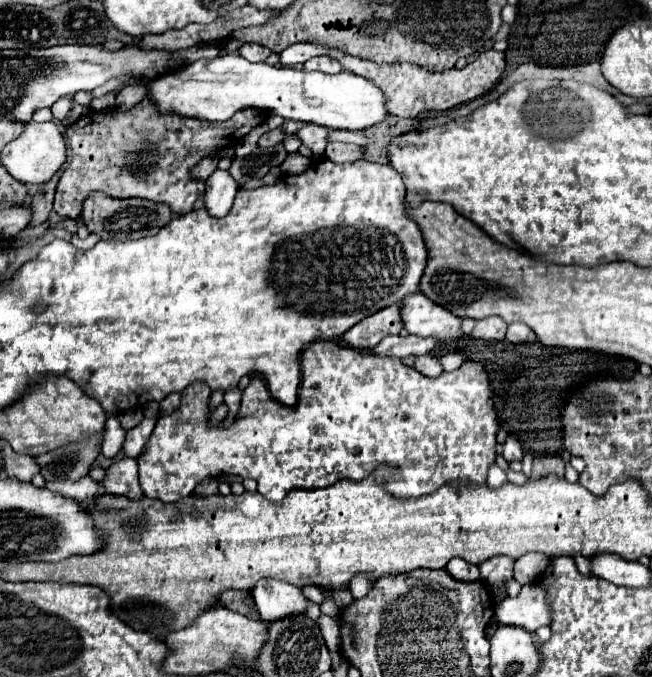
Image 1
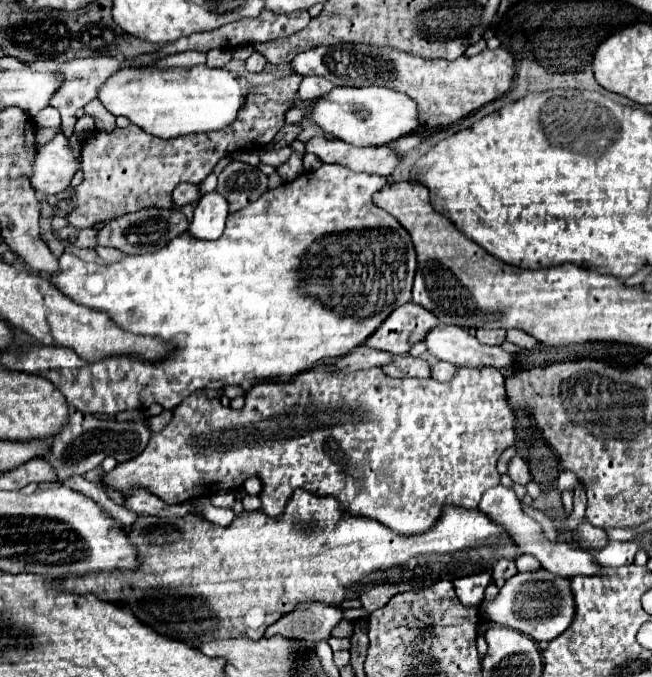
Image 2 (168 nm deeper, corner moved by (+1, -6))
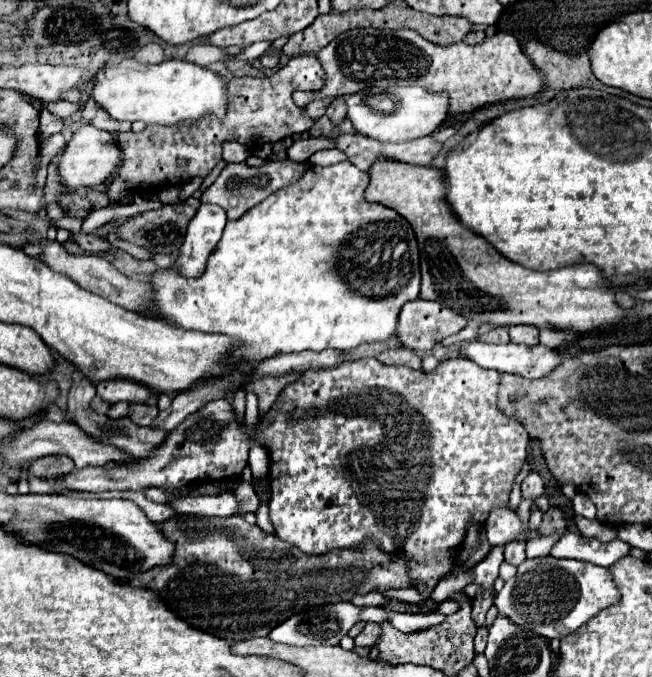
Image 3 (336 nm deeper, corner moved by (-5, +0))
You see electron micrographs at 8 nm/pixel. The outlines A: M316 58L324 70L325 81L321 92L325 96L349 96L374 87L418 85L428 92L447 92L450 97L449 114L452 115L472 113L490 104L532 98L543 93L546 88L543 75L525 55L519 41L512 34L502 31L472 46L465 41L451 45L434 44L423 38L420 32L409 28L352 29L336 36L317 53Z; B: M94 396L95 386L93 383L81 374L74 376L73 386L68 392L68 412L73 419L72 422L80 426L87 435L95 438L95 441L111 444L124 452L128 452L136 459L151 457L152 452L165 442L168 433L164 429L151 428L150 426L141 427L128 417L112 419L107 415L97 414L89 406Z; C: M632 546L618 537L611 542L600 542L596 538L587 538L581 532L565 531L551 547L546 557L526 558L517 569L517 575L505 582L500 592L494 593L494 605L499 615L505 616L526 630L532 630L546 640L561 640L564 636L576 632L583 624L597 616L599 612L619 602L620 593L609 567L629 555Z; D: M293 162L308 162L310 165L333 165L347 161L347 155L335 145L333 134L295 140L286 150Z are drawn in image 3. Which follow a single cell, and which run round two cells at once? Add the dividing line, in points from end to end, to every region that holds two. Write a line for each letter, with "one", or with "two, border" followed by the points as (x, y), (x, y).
A: one
B: one
C: two, border (548, 555), (558, 558), (576, 558), (608, 567)
D: two, border (335, 147), (318, 149), (308, 158), (308, 161)

